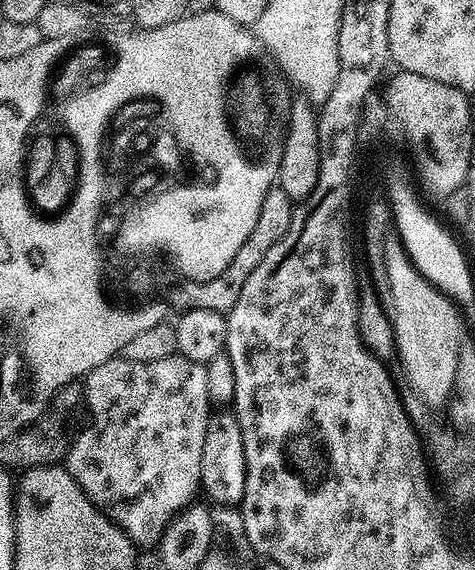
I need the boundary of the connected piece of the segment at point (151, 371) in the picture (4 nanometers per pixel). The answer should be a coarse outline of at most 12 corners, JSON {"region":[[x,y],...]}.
{"region":[[204,365],[85,377],[67,473],[136,549],[200,495]]}

